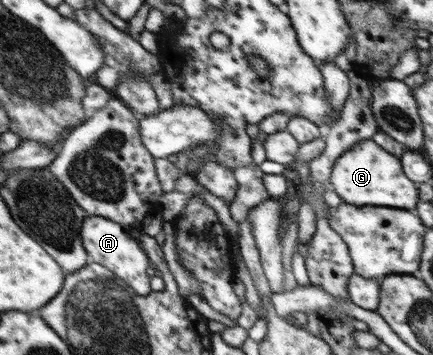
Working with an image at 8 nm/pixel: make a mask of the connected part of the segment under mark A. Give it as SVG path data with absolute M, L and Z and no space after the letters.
M90 216L83 223L81 240L90 260L106 267L114 275L123 279L138 295L148 295L151 292L150 276L146 274L149 258L140 242L130 236L130 231L111 219Z

